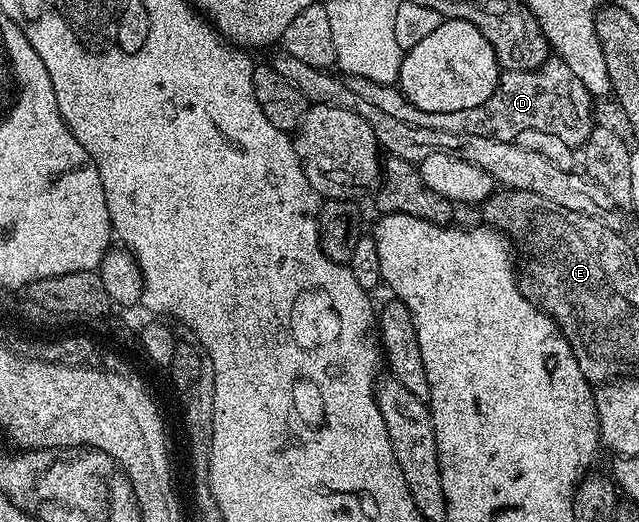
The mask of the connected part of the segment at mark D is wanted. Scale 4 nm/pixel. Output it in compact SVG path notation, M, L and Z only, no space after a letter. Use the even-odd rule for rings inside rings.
M550 59L540 69L502 72L491 99L487 99L487 103L479 103L479 107L467 107L467 111L419 111L401 94L396 84L377 85L374 81L362 77L352 78L348 87L355 91L355 95L367 99L367 103L375 103L379 111L391 115L394 119L408 125L455 131L455 135L487 135L487 139L516 141L519 131L547 131L551 135L559 135L563 143L581 147L595 128L588 90L582 88L571 67L567 67L567 63L560 59Z

